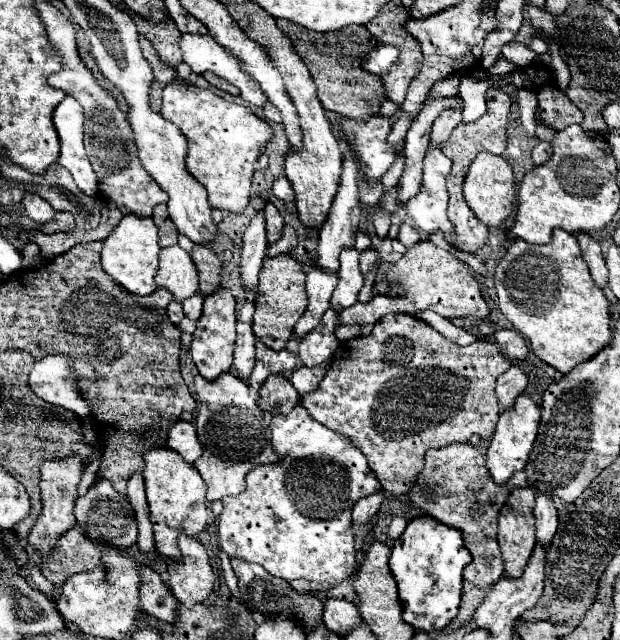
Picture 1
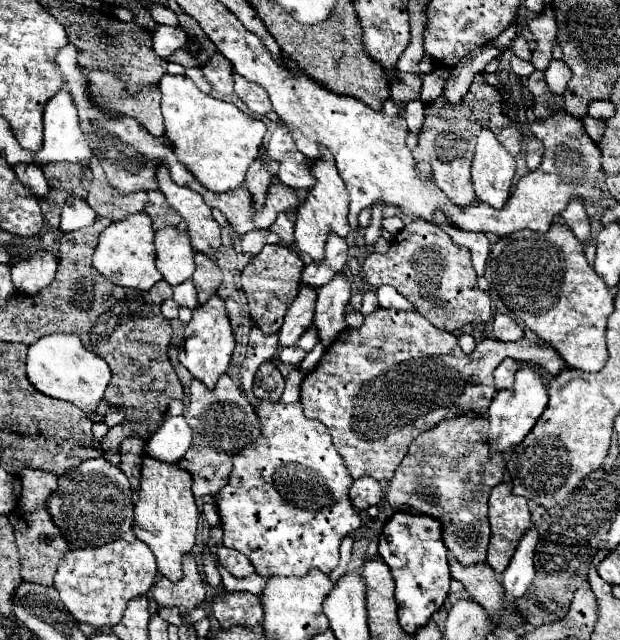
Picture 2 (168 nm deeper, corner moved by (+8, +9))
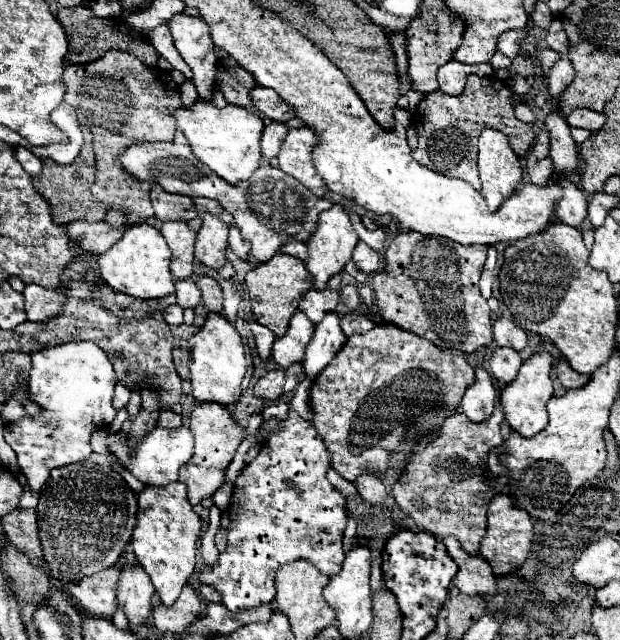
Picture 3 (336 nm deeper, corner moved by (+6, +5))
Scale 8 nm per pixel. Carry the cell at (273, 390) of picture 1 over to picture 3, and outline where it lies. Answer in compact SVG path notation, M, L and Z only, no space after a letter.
M276 369L276 371L268 371L262 379L258 379L258 383L254 385L254 395L262 397L266 401L278 401L282 395L282 387L284 387L284 371Z

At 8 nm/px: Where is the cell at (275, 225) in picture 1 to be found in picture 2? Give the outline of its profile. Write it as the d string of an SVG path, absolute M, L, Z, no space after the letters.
M280 213L280 215L276 217L276 221L272 223L270 231L276 233L276 235L280 235L286 245L292 245L292 243L294 243L294 225L292 225L292 221L286 217L286 213Z

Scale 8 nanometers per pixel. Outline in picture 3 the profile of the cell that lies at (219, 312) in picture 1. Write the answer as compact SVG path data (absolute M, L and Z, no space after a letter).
M210 313L204 327L190 337L190 383L192 395L198 403L220 403L230 407L238 403L242 393L242 379L246 373L246 357L238 331L222 315Z

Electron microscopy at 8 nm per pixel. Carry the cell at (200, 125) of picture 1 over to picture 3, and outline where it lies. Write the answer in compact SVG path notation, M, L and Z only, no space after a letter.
M196 101L192 107L180 107L174 113L174 119L178 129L182 129L182 133L186 135L194 155L230 185L250 179L250 175L258 169L262 161L260 137L264 129L264 121L260 115L236 105L226 105L224 109L218 109L214 103Z

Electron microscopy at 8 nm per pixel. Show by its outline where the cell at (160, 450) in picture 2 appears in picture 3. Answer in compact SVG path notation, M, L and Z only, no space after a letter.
M154 427L150 433L146 433L146 437L140 439L138 447L134 449L134 455L130 459L130 445L128 445L128 437L120 435L120 431L108 431L108 451L116 457L118 465L122 465L126 471L130 471L138 481L142 481L144 485L152 485L152 487L166 487L174 481L178 481L178 469L190 461L192 453L194 453L194 439L188 427L178 427L178 429L162 429L162 427Z

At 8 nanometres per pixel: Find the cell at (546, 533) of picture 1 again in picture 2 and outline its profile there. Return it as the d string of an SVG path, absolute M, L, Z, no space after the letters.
M532 523L526 531L526 535L520 539L516 553L508 565L508 569L502 573L502 585L506 589L506 599L508 603L514 603L520 595L526 593L526 589L530 587L530 583L534 581L534 547L538 543L538 529Z

